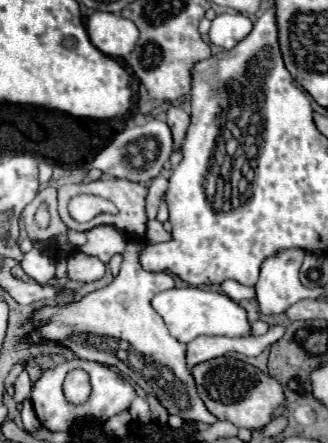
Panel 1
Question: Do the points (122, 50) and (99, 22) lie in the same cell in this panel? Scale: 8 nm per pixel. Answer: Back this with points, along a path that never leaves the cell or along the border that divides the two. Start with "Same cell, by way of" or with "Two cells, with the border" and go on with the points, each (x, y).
Same cell, by way of (125, 40)

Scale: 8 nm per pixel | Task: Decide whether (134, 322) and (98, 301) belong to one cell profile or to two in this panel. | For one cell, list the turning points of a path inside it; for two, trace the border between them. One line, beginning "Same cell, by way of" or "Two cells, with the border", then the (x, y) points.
Same cell, by way of (114, 314)

